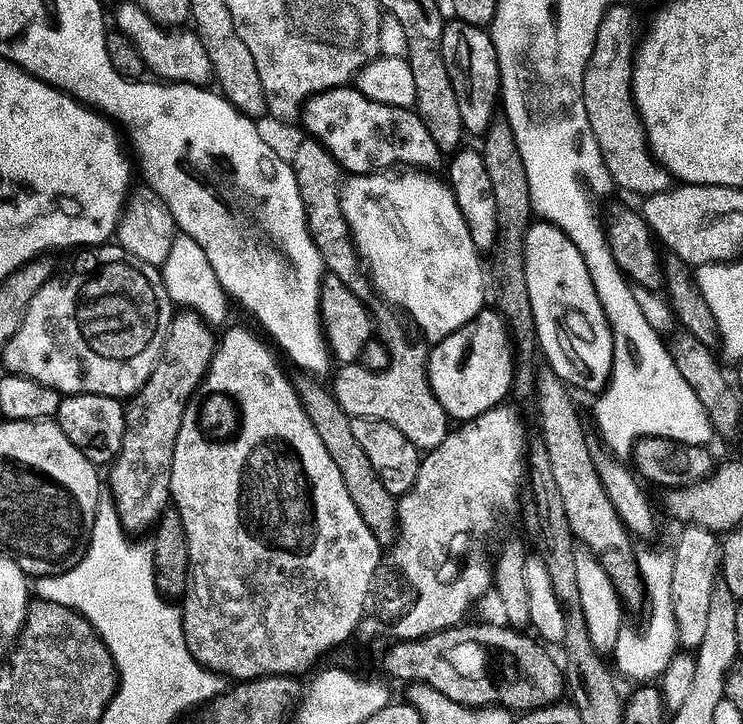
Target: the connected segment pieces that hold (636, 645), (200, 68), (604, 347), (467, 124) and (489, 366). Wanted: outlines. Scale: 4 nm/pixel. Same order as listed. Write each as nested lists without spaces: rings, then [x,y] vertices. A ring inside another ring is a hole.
[[[648,552],[639,557],[639,565],[647,603],[652,603],[652,613],[648,616],[648,625],[645,626],[644,632],[635,632],[630,626],[623,629],[614,653],[614,668],[620,676],[622,674],[632,680],[640,680],[636,682],[652,682],[655,681],[652,680],[655,676],[656,679],[663,677],[672,659],[678,655],[679,632],[671,605],[672,570],[669,561],[664,561],[656,552]]]
[[[136,2],[124,4],[117,10],[115,27],[127,34],[138,46],[148,67],[148,72],[156,75],[153,77],[173,84],[208,86],[213,83],[214,73],[210,56],[195,31],[169,30],[154,18],[150,18],[150,14],[146,14],[146,10],[142,10],[139,3]]]
[[[547,222],[533,223],[524,243],[526,254],[526,286],[530,290],[530,306],[536,319],[536,343],[539,351],[548,359],[547,367],[573,389],[585,388],[599,394],[612,379],[616,339],[608,321],[606,310],[598,298],[598,290],[590,278],[590,270],[574,242],[560,228]]]
[[[455,18],[449,19],[442,34],[442,58],[446,58],[446,70],[450,70],[454,94],[458,94],[458,107],[462,109],[465,133],[469,137],[487,136],[492,123],[498,118],[498,109],[502,104],[500,63],[491,31],[488,28],[470,26]]]
[[[485,310],[480,312],[478,315],[475,316],[470,323],[466,326],[462,326],[462,330],[458,330],[452,336],[448,336],[445,340],[439,341],[429,351],[428,354],[428,381],[430,382],[430,386],[434,390],[434,394],[438,398],[438,402],[442,402],[442,406],[446,410],[446,414],[450,417],[453,421],[458,420],[457,422],[465,422],[470,421],[478,418],[480,415],[486,414],[488,411],[492,411],[495,408],[503,405],[505,401],[513,395],[512,390],[512,383],[516,380],[516,349],[512,342],[512,334],[508,330],[508,324],[504,321],[504,317],[500,315],[499,312],[495,310]]]

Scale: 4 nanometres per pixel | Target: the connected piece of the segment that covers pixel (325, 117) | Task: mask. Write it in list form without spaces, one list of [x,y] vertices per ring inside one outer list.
[[[355,86],[318,94],[304,106],[302,125],[352,176],[370,176],[385,170],[436,170],[442,154],[426,130],[420,113],[372,101]]]

